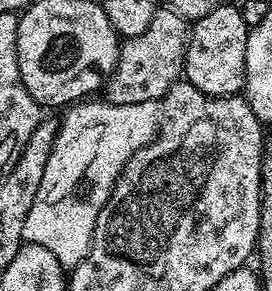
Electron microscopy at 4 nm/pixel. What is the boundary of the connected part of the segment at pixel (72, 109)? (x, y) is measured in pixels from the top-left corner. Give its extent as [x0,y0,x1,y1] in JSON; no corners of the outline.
[24,100,162,268]

